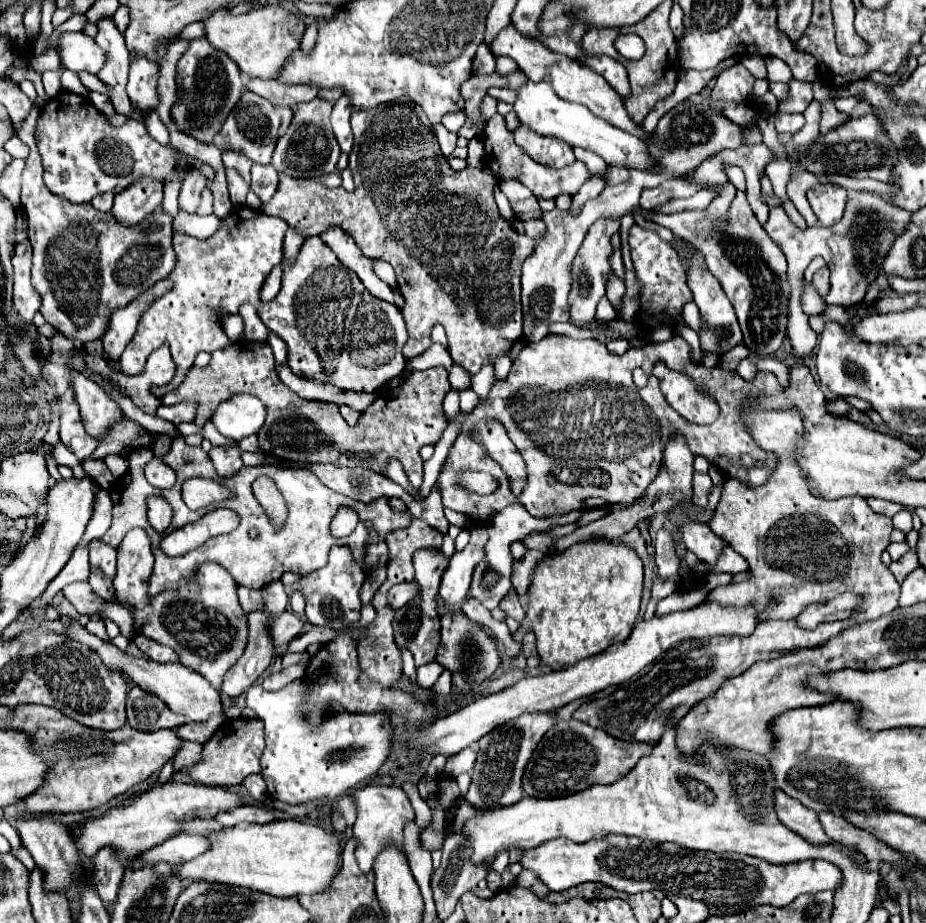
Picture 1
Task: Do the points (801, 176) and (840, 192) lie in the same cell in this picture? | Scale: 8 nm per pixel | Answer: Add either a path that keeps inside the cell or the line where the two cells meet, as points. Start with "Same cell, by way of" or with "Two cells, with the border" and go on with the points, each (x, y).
Two cells, with the border (819, 184), (816, 188), (811, 188), (807, 192), (807, 198), (810, 207), (812, 208), (812, 211), (816, 214), (819, 224)

